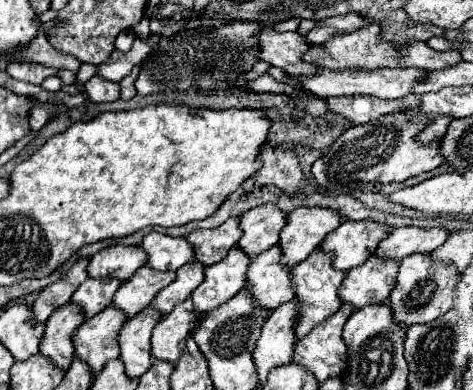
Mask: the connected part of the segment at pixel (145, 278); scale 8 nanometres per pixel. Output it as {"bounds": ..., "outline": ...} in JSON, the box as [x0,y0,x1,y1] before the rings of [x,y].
{"bounds":[112,266,174,318],"outline":[[[142,266],[138,268],[138,272],[134,272],[130,280],[120,284],[120,288],[114,294],[112,306],[122,310],[126,318],[132,318],[138,312],[142,312],[154,300],[154,296],[174,278],[174,272],[160,272],[150,266]]]}

